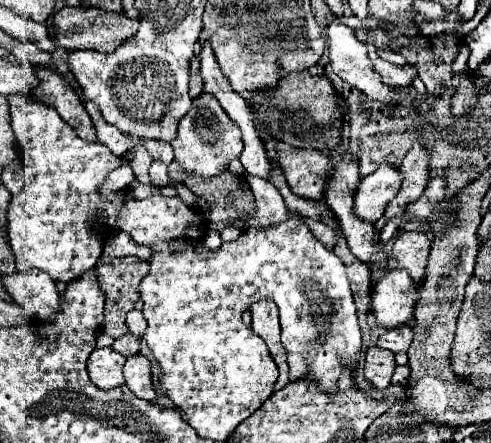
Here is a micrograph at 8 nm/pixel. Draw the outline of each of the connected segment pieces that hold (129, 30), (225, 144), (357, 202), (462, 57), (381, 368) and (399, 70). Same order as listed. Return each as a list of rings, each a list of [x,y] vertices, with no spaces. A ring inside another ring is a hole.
[[[64,6],[62,10],[54,12],[52,22],[54,22],[54,26],[52,26],[50,38],[56,42],[56,46],[62,46],[66,50],[112,52],[126,38],[134,36],[138,30],[138,20],[130,20],[126,14],[112,14],[112,12],[104,12],[100,8],[84,8],[84,6],[78,6],[78,8]]]
[[[202,92],[194,100],[190,112],[178,124],[176,140],[172,140],[170,144],[174,148],[174,162],[184,170],[188,170],[188,174],[196,174],[202,178],[222,174],[224,170],[228,170],[228,164],[234,158],[240,158],[242,154],[240,128],[228,118],[218,100],[208,92]]]
[[[380,166],[376,172],[362,178],[354,192],[354,214],[364,222],[376,222],[388,202],[396,196],[402,174],[394,166]]]
[[[460,44],[460,50],[458,50],[458,56],[456,56],[456,60],[452,62],[452,72],[454,74],[462,74],[464,72],[464,68],[468,66],[468,54],[470,54],[470,50],[468,50],[468,44]]]
[[[378,346],[368,348],[364,376],[376,390],[384,390],[390,386],[394,368],[396,368],[394,354],[388,354],[388,350],[380,350]]]
[[[372,56],[372,66],[374,66],[376,74],[380,74],[380,78],[384,78],[384,82],[388,86],[408,86],[408,84],[412,84],[414,76],[418,74],[410,64],[396,66],[396,64],[382,60],[380,56],[376,56],[376,58]]]

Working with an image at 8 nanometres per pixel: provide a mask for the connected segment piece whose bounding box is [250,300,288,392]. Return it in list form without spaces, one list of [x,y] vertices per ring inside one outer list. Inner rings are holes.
[[[258,300],[250,306],[252,312],[252,330],[264,338],[268,344],[268,350],[278,366],[278,380],[274,386],[274,392],[284,388],[288,384],[288,364],[286,364],[286,350],[280,342],[280,318],[278,318],[278,306],[272,300]]]

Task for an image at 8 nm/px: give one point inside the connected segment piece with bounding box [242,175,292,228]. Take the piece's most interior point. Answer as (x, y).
(270, 209)

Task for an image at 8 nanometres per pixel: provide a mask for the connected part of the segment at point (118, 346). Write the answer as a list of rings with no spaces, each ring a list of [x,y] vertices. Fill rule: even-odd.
[[[124,334],[122,338],[114,340],[112,348],[124,356],[132,356],[138,352],[138,338],[134,334]]]

